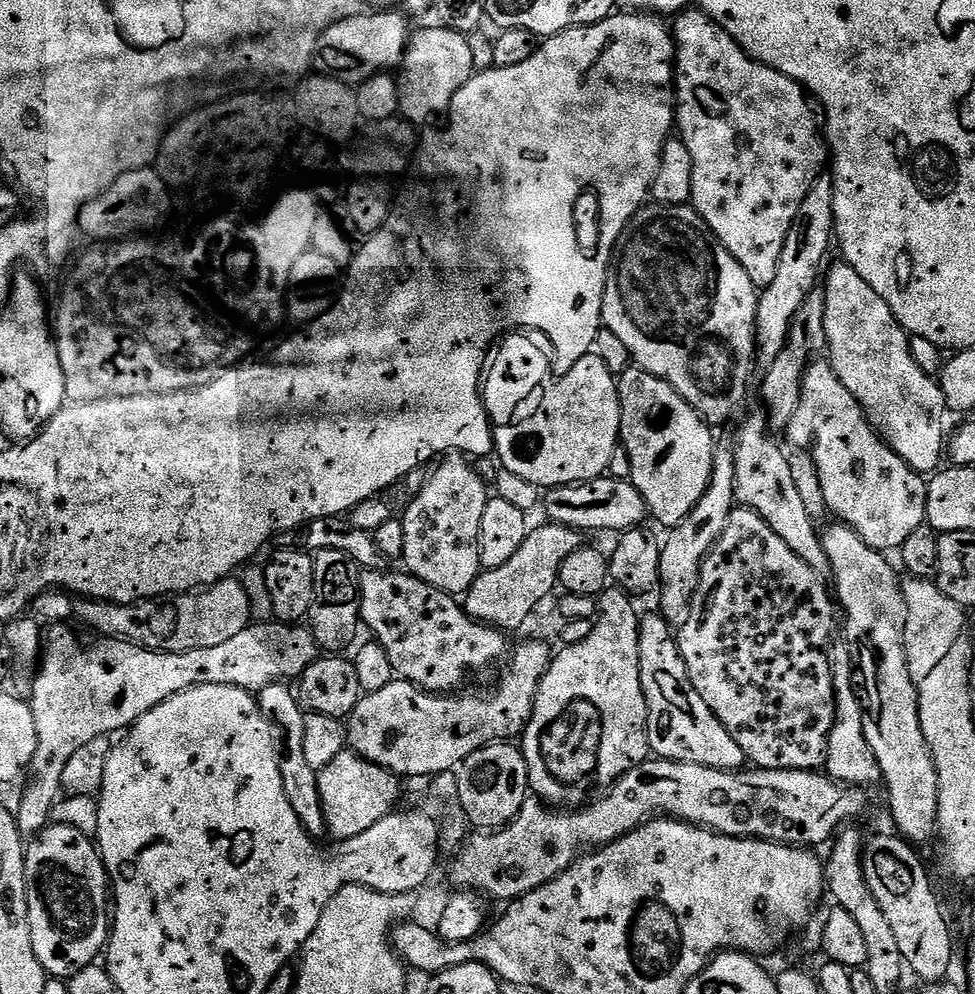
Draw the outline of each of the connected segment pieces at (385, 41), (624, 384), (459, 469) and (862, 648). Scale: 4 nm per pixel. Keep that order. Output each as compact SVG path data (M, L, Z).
M400 10L366 12L338 20L321 34L311 62L311 67L317 73L335 76L345 82L359 82L368 80L379 72L388 72L392 67L395 69L403 61L410 35L410 27L404 21L405 13Z
M628 367L618 377L616 389L620 395L620 444L630 458L630 482L642 494L651 519L653 516L658 523L665 524L665 529L671 530L683 522L694 506L698 506L702 494L706 494L706 486L710 486L716 444L708 429L711 428L709 421L695 412L662 378L650 374L642 367Z
M445 459L445 464L425 479L422 490L415 493L402 515L405 530L402 560L408 563L407 571L454 597L467 593L482 571L480 531L482 514L490 499L485 477L473 465L471 468L460 460L463 459Z
M843 522L829 523L823 529L822 539L828 555L830 576L836 579L834 594L839 607L848 615L848 628L852 631L854 647L854 668L852 685L856 687L858 702L862 706L862 726L866 726L866 742L878 758L883 787L888 787L888 804L892 807L895 831L913 845L921 846L933 839L938 814L938 774L922 734L922 722L918 714L918 684L912 680L907 666L907 652L904 635L907 630L907 606L904 601L902 580L896 577L892 564L879 548L872 548L853 528Z

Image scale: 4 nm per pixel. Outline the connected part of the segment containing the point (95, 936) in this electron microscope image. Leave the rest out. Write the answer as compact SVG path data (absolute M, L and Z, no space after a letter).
M49 823L27 841L24 869L30 942L34 942L34 954L38 962L42 962L45 972L52 978L71 978L84 968L93 967L97 963L96 955L105 951L110 935L110 881L93 837L82 830L74 830L74 826Z

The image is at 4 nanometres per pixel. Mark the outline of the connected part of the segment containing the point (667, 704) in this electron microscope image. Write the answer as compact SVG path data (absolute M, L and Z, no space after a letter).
M657 611L643 613L639 628L639 674L647 704L649 751L659 759L722 768L741 769L745 754L729 731L695 690L681 657L679 641L669 621Z

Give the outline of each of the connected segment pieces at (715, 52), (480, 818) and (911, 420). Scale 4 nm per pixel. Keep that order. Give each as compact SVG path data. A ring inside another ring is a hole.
M699 6L689 7L675 17L674 39L676 41L676 63L674 65L674 103L676 105L675 127L679 139L686 142L690 150L690 158L694 161L694 190L691 207L708 223L710 230L730 250L730 254L750 274L752 283L762 290L770 282L774 282L774 274L778 274L778 258L782 258L782 246L786 246L786 234L798 218L798 206L802 206L802 198L806 198L806 190L817 180L826 168L826 140L822 135L822 124L816 121L816 112L812 109L813 101L809 93L796 80L782 74L777 68L771 68L752 59L747 52L741 50L735 38L718 22L714 22Z
M507 741L478 749L456 770L456 800L465 819L478 830L495 830L507 825L520 813L529 792L523 751Z
M837 262L827 269L822 280L824 294L824 321L826 322L826 356L832 369L838 374L842 386L854 394L864 408L873 428L880 433L888 447L894 449L915 472L932 474L941 467L940 459L946 456L946 432L944 436L944 412L946 405L939 383L928 376L914 362L910 354L909 333L897 322L890 306L870 287L849 264Z

